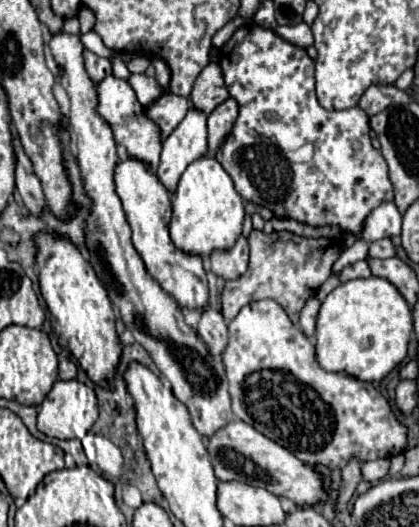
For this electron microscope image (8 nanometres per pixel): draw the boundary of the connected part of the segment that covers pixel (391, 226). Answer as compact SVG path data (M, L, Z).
M385 202L377 206L365 220L365 228L361 232L363 240L381 240L381 238L393 238L401 234L401 212L393 202Z

